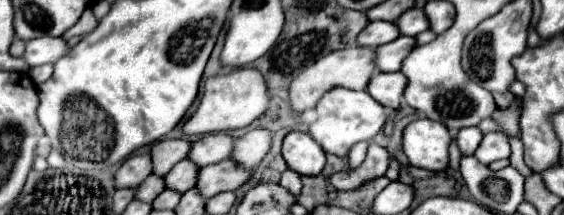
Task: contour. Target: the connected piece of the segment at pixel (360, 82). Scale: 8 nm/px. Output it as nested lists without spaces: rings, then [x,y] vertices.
[[[350,46],[338,52],[330,52],[326,58],[320,58],[314,62],[314,66],[308,66],[294,82],[290,84],[290,106],[294,112],[302,114],[304,110],[310,110],[316,106],[316,102],[322,98],[324,92],[342,86],[350,90],[366,90],[368,80],[374,74],[374,50],[372,48],[362,48],[362,46]]]

